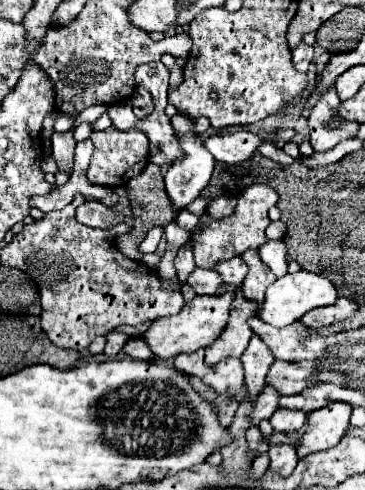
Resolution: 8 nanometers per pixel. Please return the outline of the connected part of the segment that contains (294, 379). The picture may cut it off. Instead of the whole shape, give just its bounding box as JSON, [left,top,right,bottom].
[266,360,314,396]

